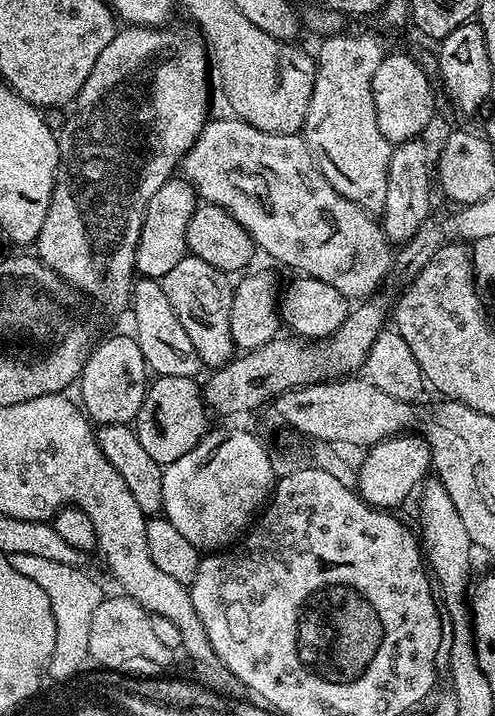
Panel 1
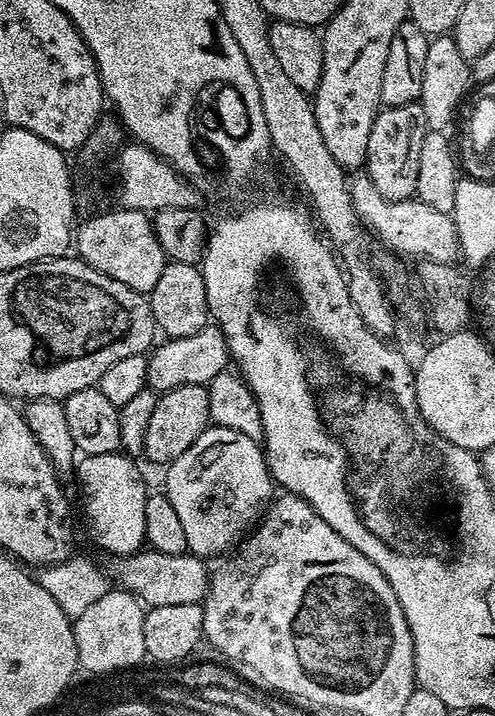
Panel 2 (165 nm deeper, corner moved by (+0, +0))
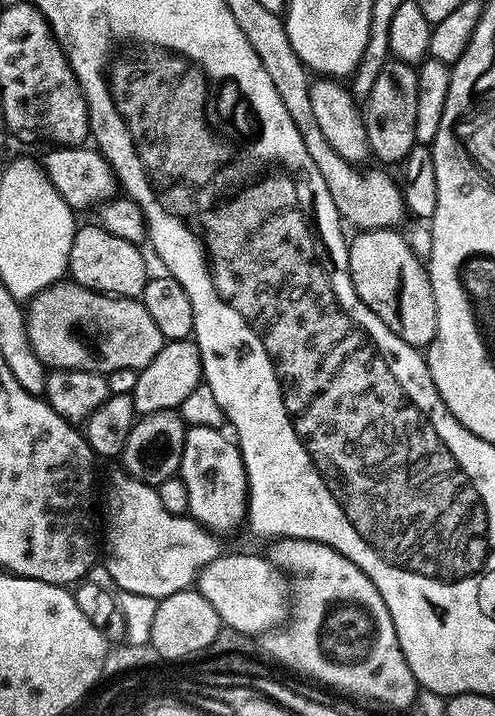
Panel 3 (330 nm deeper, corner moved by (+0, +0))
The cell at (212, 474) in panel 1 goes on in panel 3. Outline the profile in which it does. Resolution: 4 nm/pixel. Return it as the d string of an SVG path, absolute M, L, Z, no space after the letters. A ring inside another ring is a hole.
M194 425L189 427L184 439L182 462L178 473L180 481L186 486L187 515L198 521L209 532L217 534L232 532L239 524L241 527L248 514L248 479L246 478L246 468L242 462L242 454L236 447L235 439L231 435L223 436L223 434L221 429L210 426Z

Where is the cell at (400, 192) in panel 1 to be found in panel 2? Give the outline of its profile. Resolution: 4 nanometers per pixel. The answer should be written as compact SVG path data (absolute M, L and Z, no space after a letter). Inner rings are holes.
M419 102L402 106L384 106L370 126L370 146L366 146L366 175L383 198L410 200L416 196L418 161L422 155L422 138L428 133L426 114Z

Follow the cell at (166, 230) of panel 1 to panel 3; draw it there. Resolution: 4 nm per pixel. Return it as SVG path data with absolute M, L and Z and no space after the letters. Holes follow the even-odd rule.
M89 222L85 228L84 225L77 227L71 242L67 275L75 284L95 292L105 292L107 296L143 297L150 271L148 272L148 264L140 253L141 245L126 242L126 238L110 234L95 222Z

